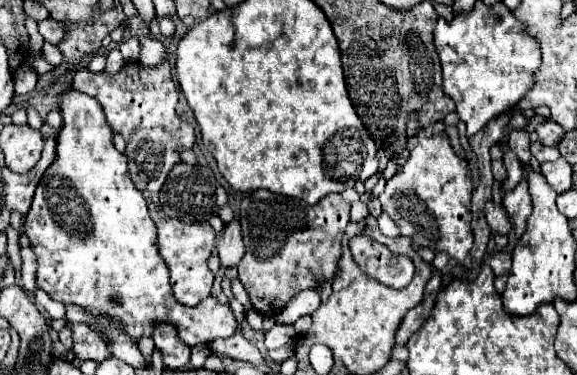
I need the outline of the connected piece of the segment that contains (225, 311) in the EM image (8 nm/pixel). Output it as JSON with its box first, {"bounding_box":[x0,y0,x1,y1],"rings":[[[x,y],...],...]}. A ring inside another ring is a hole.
{"bounding_box":[24,89,238,347],"rings":[[[70,89],[62,95],[60,113],[64,125],[58,133],[58,155],[44,173],[42,183],[38,183],[32,207],[24,217],[24,233],[30,237],[30,247],[38,259],[36,287],[46,291],[54,301],[78,305],[86,313],[114,319],[136,343],[142,337],[152,337],[158,323],[176,327],[178,337],[188,347],[234,335],[238,323],[228,303],[220,303],[210,295],[196,307],[186,307],[174,299],[168,265],[158,253],[156,225],[148,215],[148,205],[142,193],[130,181],[126,155],[118,153],[112,143],[114,131],[110,129],[98,101],[86,93]]]}

